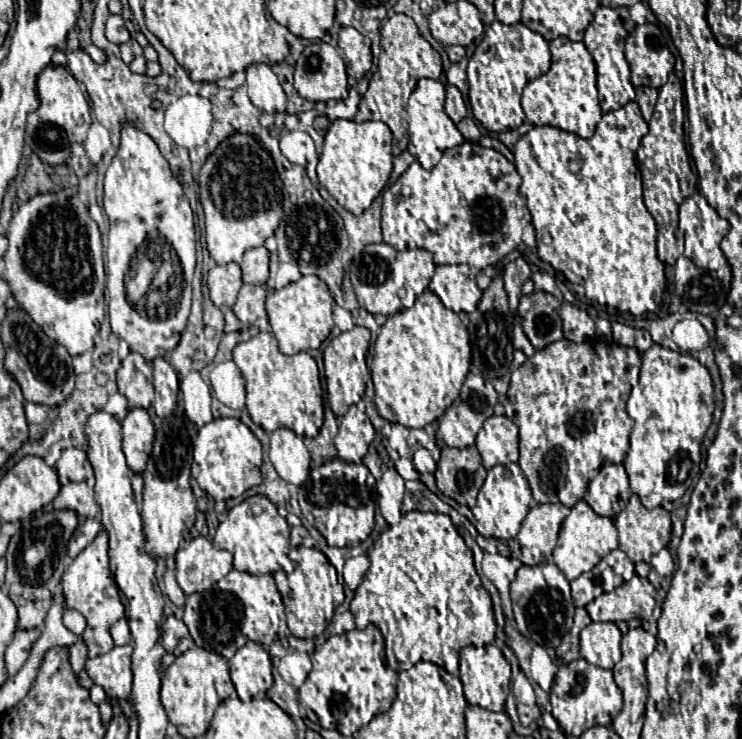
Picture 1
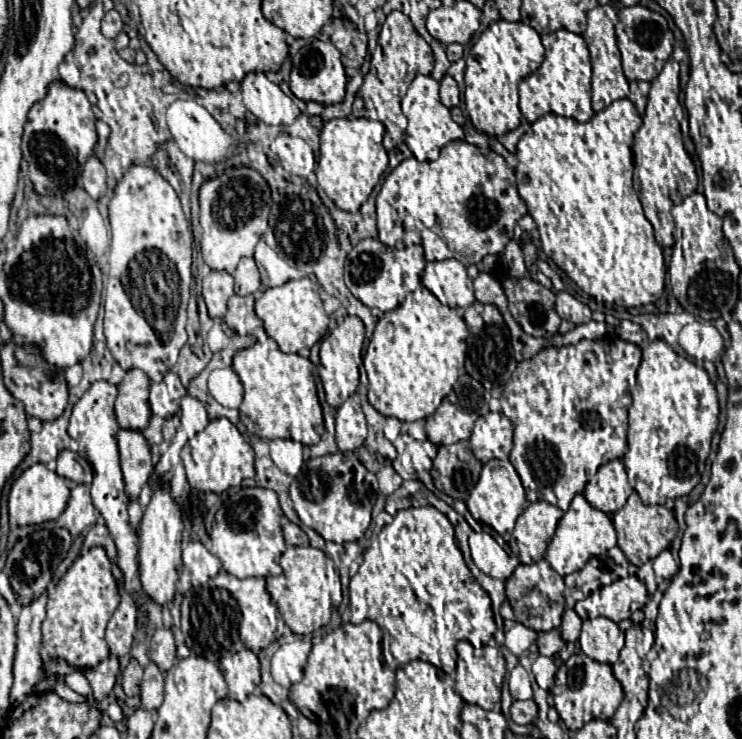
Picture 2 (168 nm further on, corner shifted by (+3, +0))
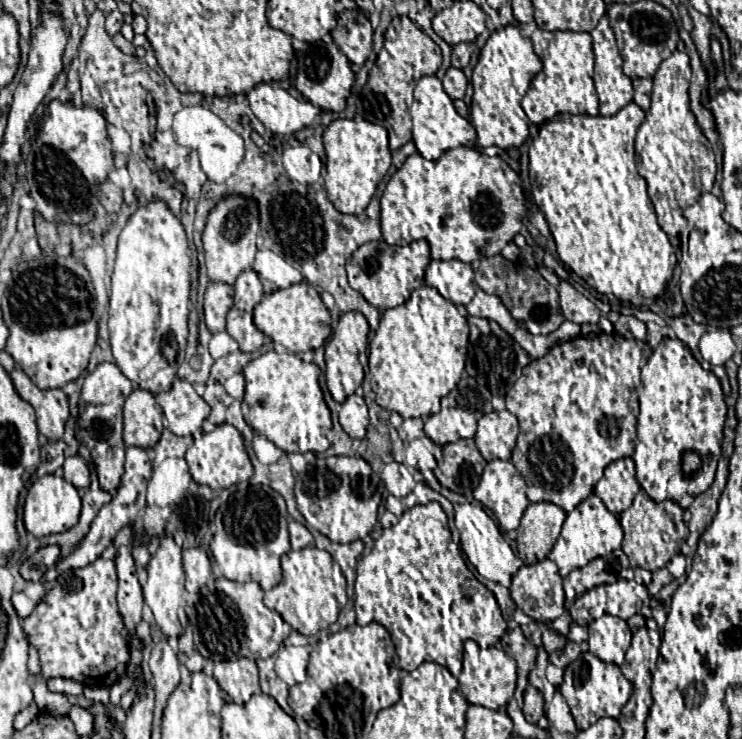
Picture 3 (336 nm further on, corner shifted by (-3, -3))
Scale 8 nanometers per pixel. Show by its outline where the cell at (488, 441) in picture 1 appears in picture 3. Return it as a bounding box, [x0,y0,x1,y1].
[476,411,518,461]

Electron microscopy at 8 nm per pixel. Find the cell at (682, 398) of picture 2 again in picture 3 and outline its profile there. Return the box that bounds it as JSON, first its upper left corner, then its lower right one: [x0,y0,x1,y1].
[634,337,726,501]

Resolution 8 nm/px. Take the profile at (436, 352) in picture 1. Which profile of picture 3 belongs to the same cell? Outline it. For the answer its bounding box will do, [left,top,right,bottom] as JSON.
[368,287,468,419]

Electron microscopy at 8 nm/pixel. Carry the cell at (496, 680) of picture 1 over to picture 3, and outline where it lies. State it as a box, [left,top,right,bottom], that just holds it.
[458,639,516,709]

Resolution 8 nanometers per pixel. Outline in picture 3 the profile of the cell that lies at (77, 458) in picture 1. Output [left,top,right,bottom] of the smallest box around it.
[64,455,90,489]

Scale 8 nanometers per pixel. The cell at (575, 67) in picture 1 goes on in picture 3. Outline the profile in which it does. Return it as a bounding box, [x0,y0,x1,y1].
[522,29,598,125]

